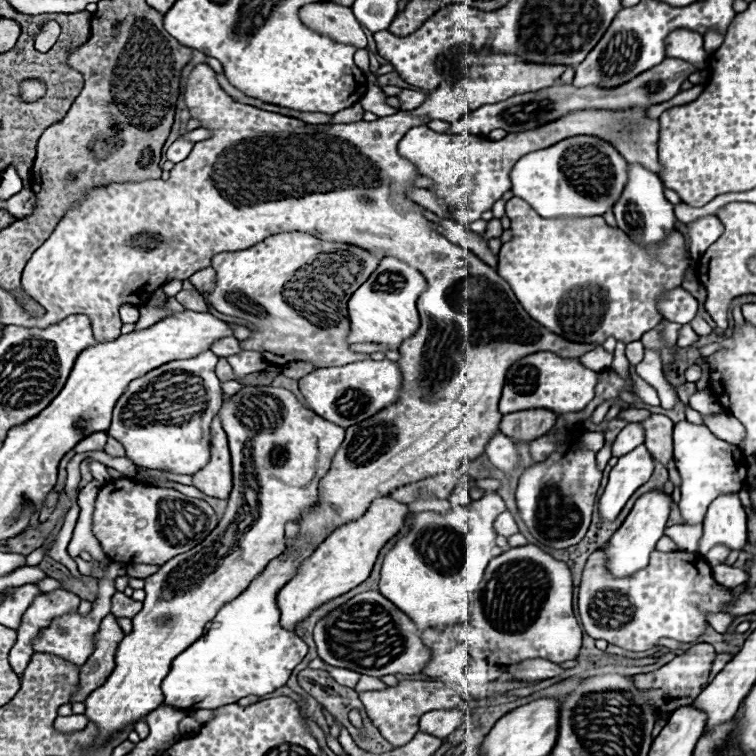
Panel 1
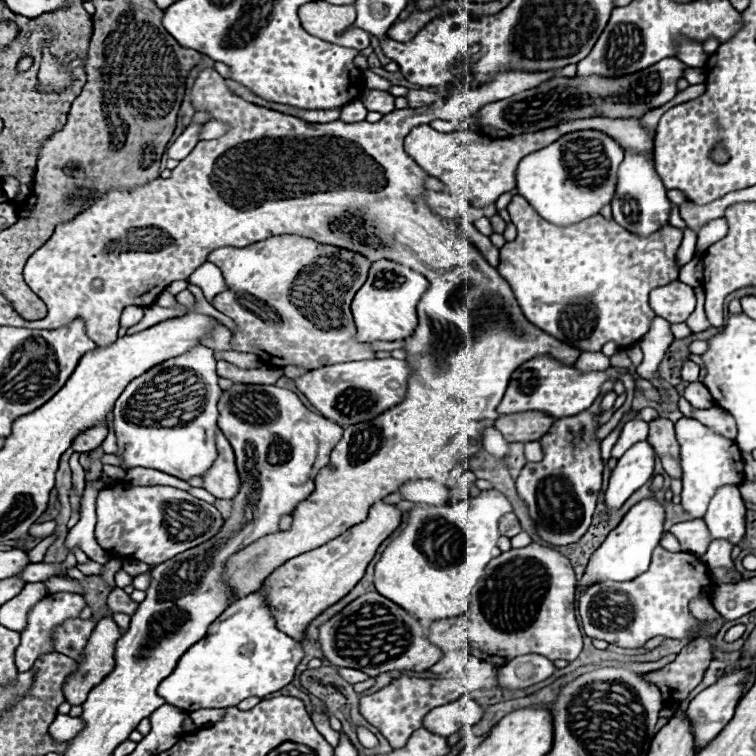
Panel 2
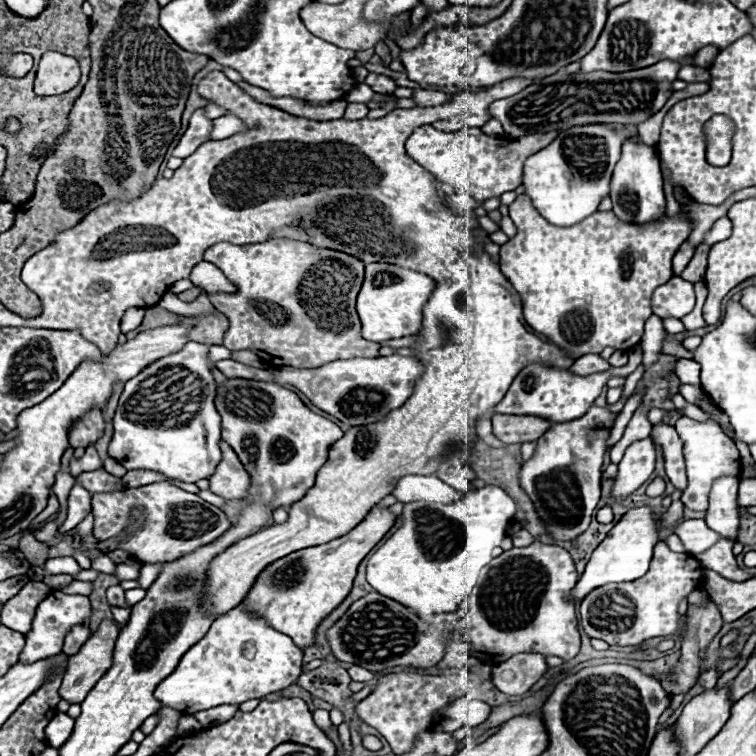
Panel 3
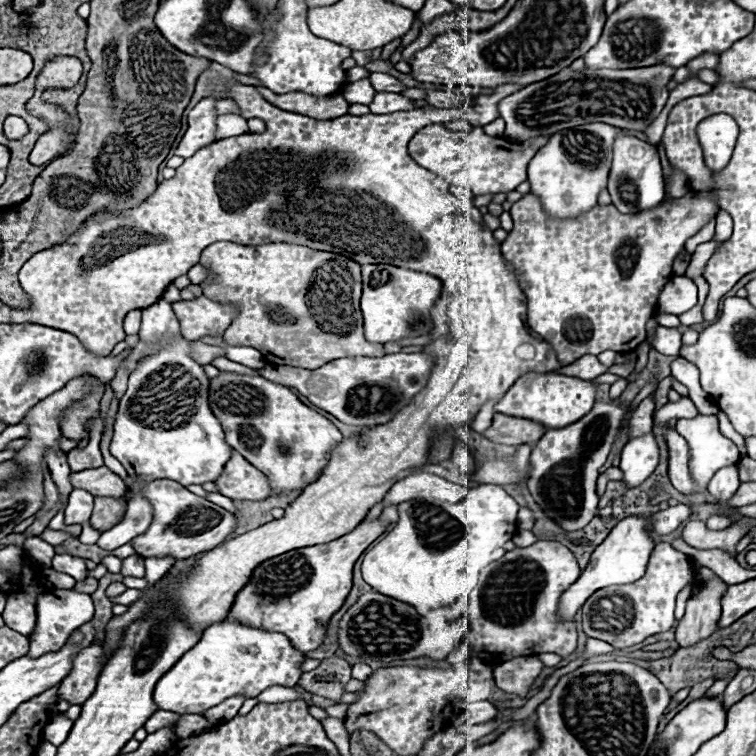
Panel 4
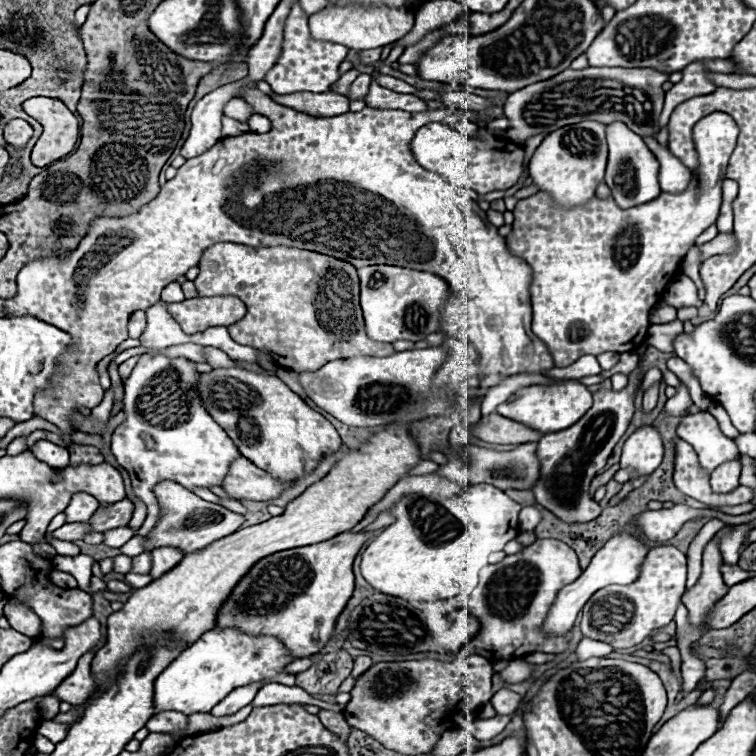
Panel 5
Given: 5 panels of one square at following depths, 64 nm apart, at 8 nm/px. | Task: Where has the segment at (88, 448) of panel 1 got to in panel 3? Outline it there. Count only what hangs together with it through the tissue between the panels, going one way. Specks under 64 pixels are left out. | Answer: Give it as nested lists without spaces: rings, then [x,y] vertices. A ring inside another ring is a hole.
[[[98,408],[90,410],[88,414],[84,414],[82,418],[78,418],[78,422],[74,422],[70,426],[70,432],[68,432],[68,440],[74,448],[78,446],[90,446],[92,442],[96,442],[104,432],[104,420],[102,420],[102,414]]]

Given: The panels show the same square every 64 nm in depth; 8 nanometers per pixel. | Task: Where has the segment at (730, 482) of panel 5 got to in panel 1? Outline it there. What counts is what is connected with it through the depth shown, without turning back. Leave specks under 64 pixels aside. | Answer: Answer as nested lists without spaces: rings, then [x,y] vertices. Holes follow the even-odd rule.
[[[738,492],[718,496],[706,512],[700,552],[706,554],[716,544],[726,544],[730,550],[742,550],[746,544],[746,512]]]

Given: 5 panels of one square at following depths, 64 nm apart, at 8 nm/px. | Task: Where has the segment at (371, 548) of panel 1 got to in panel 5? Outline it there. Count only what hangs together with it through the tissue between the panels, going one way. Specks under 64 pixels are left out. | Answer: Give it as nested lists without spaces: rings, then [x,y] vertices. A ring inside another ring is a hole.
[[[344,532],[326,542],[284,550],[258,560],[220,606],[216,628],[238,628],[252,636],[274,636],[282,640],[294,658],[318,654],[328,644],[336,618],[354,592],[352,564],[368,538],[368,532]]]

